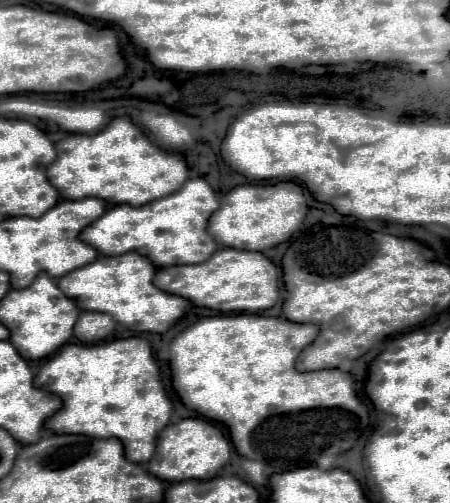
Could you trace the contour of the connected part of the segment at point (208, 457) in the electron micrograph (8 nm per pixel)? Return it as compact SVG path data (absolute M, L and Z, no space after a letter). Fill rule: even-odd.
M186 418L176 424L168 424L158 434L156 452L148 462L148 472L164 482L212 480L214 476L218 476L228 458L230 458L230 442L220 426L204 418Z

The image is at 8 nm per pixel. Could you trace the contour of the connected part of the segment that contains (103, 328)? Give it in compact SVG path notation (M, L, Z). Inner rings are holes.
M80 312L78 324L74 326L74 336L84 344L96 344L106 340L112 334L114 326L116 322L112 316L106 316L102 312Z

